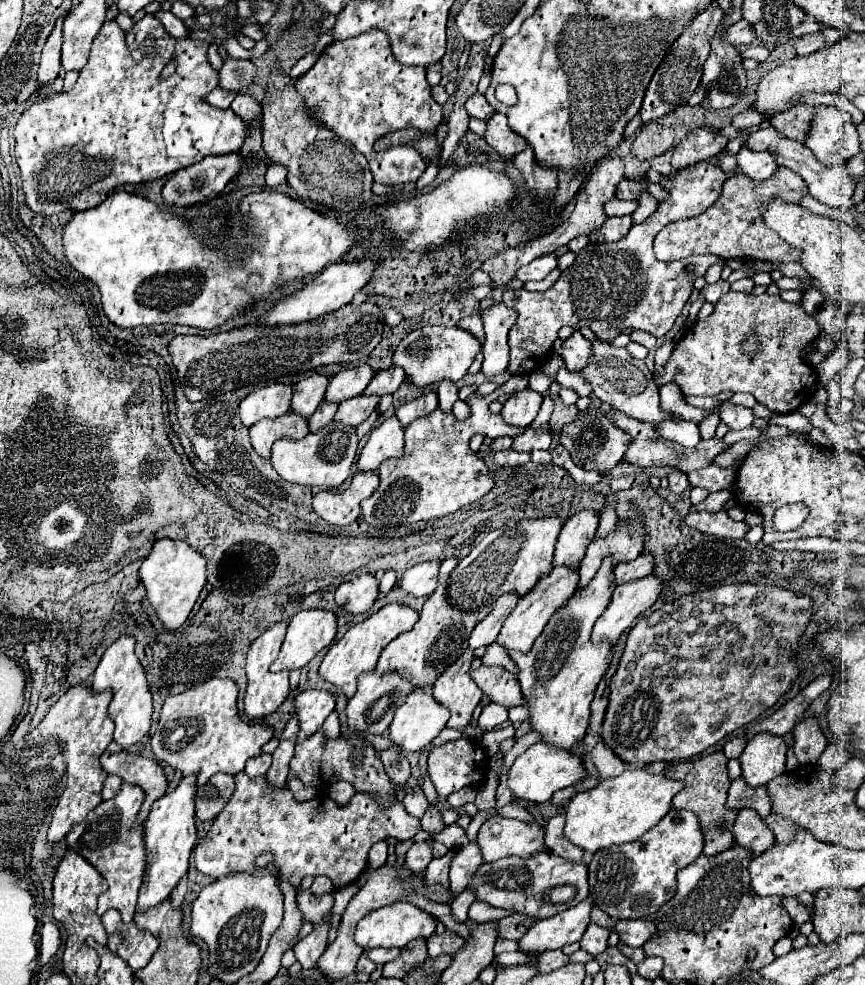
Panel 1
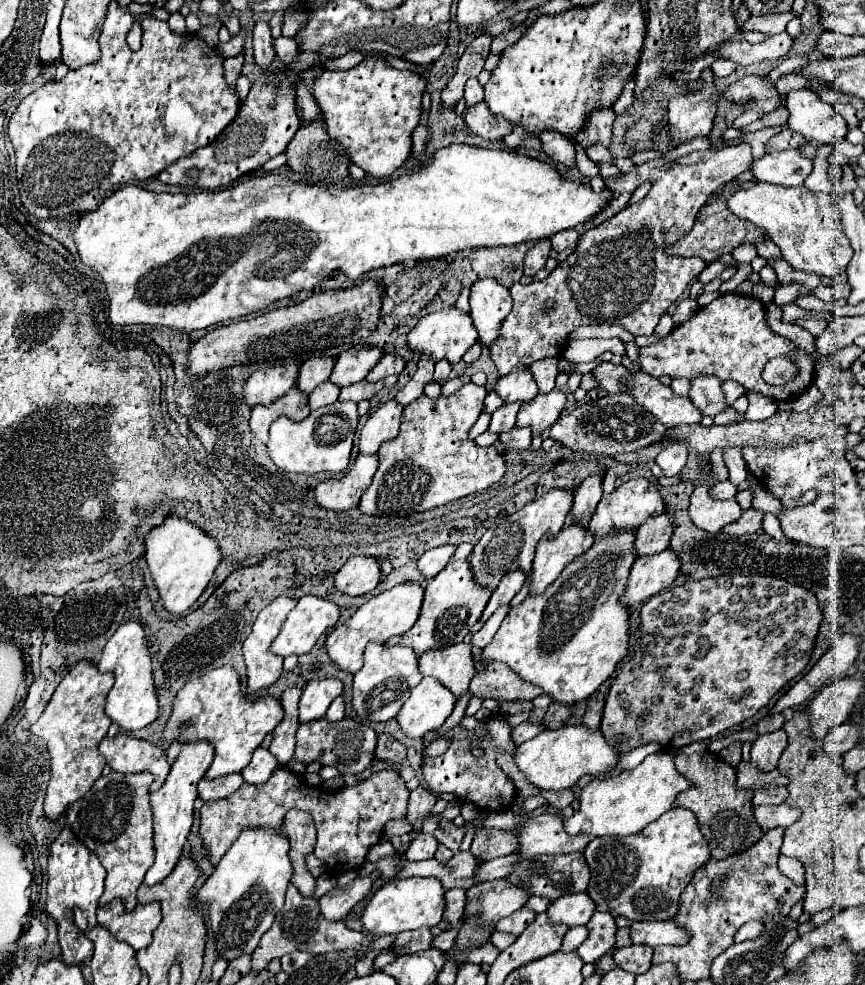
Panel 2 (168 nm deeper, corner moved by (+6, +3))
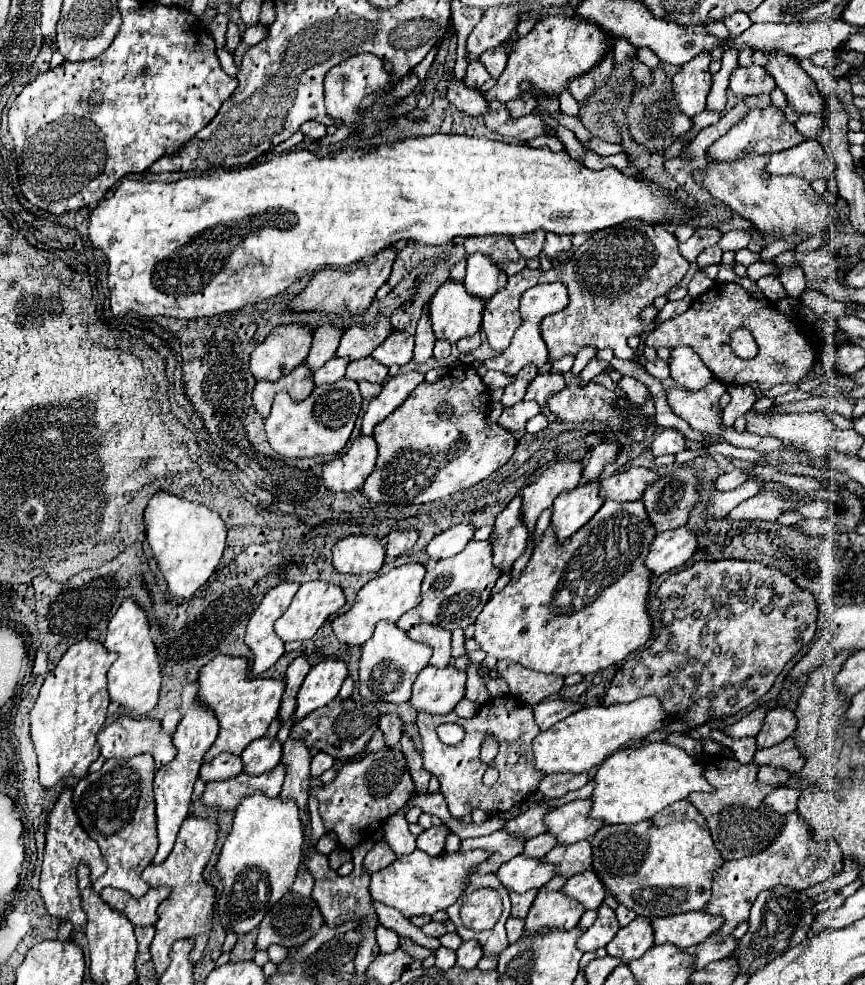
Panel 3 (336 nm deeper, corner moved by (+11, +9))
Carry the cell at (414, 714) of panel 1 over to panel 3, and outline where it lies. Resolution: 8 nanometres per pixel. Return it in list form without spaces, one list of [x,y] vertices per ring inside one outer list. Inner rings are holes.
[[[426,666],[412,688],[412,706],[418,712],[448,714],[466,694],[466,672],[454,666]]]

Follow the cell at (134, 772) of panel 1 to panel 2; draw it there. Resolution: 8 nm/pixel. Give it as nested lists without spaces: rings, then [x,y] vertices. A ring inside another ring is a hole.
[[[125,734],[115,738],[103,738],[99,744],[99,752],[115,772],[151,772],[155,776],[155,782],[149,786],[149,792],[159,790],[169,774],[169,764],[163,750],[147,740],[131,738]]]

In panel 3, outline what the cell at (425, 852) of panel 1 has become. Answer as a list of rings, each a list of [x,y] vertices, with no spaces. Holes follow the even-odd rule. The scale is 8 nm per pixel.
[[[446,824],[442,826],[434,826],[434,828],[428,828],[424,830],[420,836],[418,836],[418,848],[428,852],[430,856],[438,856],[444,852],[444,844],[446,844],[446,836],[450,834],[450,828]]]

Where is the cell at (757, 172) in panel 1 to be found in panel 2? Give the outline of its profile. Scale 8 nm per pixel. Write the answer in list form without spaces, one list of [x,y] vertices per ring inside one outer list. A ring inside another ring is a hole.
[[[781,150],[753,160],[749,170],[757,182],[803,186],[813,170],[813,160],[805,158],[799,150]]]

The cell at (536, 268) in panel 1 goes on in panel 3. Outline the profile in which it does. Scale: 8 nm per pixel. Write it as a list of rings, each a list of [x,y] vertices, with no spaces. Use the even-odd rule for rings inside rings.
[[[534,230],[530,234],[524,234],[524,236],[512,236],[512,242],[514,246],[518,248],[518,252],[530,260],[534,256],[538,256],[542,252],[542,244],[544,244],[544,236],[546,232],[544,230]]]

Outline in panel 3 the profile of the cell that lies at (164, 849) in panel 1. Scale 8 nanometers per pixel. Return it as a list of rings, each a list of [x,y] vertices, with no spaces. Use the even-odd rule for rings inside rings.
[[[198,698],[192,700],[190,708],[186,710],[186,714],[182,716],[182,720],[178,722],[174,734],[172,734],[172,742],[178,748],[176,758],[162,766],[156,772],[156,780],[154,780],[154,798],[156,798],[156,816],[158,816],[158,854],[154,858],[154,862],[162,862],[166,860],[166,856],[170,854],[176,834],[184,822],[184,818],[188,816],[188,808],[190,808],[190,796],[192,796],[192,786],[198,778],[200,766],[202,766],[202,758],[206,754],[206,750],[214,744],[218,736],[218,720],[214,716],[214,712],[210,708],[206,708],[206,704],[202,704]]]

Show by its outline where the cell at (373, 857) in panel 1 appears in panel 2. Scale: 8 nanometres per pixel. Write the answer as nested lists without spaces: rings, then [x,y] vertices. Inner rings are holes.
[[[406,819],[403,820],[391,820],[389,821],[383,830],[383,838],[391,838],[391,836],[401,836],[411,832],[411,826]]]

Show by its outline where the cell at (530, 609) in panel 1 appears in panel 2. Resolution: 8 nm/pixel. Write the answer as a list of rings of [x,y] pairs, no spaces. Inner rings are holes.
[[[581,524],[565,526],[555,538],[543,538],[535,550],[533,570],[529,574],[529,594],[537,596],[551,586],[563,568],[571,564],[577,556],[585,554],[593,544],[591,534]]]

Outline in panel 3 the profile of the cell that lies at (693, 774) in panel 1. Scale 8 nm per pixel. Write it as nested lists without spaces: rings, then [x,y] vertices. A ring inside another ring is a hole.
[[[708,758],[704,764],[704,776],[716,788],[712,794],[690,794],[690,802],[704,814],[710,834],[714,838],[714,846],[720,850],[724,860],[738,860],[744,856],[758,854],[766,850],[776,836],[780,834],[786,816],[774,812],[764,804],[764,798],[774,790],[770,784],[758,784],[758,766],[756,764],[740,764],[732,758]]]

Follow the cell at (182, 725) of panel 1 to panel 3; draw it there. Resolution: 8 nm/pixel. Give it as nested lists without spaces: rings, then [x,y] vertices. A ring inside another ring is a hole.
[[[216,656],[200,670],[200,690],[198,698],[214,710],[220,720],[220,734],[204,756],[208,763],[220,752],[232,752],[240,756],[244,748],[262,738],[270,726],[270,722],[278,716],[280,700],[284,694],[284,680],[274,678],[258,678],[248,672],[248,660],[238,656]]]

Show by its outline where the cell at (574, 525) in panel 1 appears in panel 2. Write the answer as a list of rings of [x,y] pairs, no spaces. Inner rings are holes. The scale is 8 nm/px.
[[[589,476],[581,482],[575,490],[573,506],[571,506],[571,522],[573,524],[587,524],[595,514],[595,508],[601,500],[601,476]]]

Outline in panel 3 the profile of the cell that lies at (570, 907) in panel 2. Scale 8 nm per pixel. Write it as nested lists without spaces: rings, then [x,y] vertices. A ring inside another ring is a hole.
[[[588,868],[580,874],[570,876],[570,880],[564,886],[564,892],[572,898],[576,898],[578,902],[582,902],[586,906],[586,910],[594,910],[602,904],[604,896],[606,896],[606,886],[600,882],[598,874]]]

